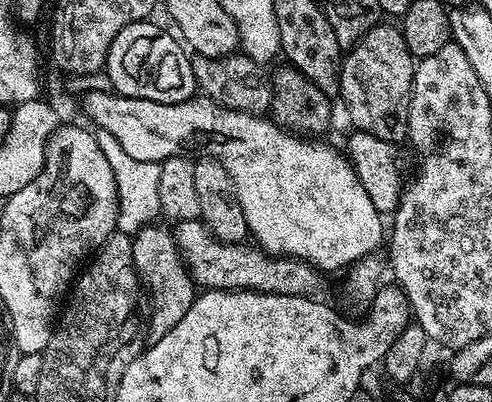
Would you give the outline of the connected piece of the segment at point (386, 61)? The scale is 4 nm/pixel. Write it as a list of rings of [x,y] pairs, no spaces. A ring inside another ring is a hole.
[[[382,22],[367,30],[364,38],[346,51],[341,61],[339,96],[345,99],[345,108],[353,119],[352,127],[367,134],[375,134],[375,138],[404,141],[409,135],[409,96],[413,92],[414,67],[415,58],[411,50],[407,50],[407,42],[396,23]]]

